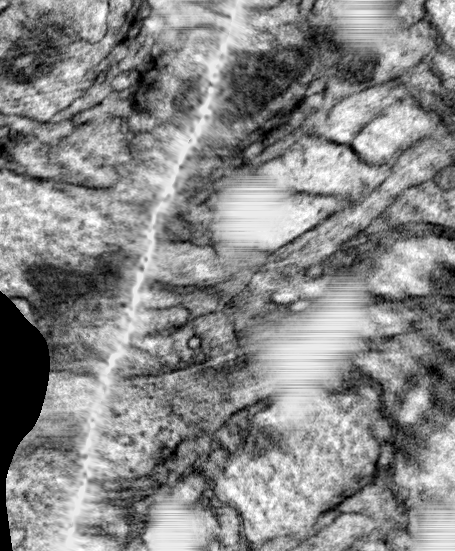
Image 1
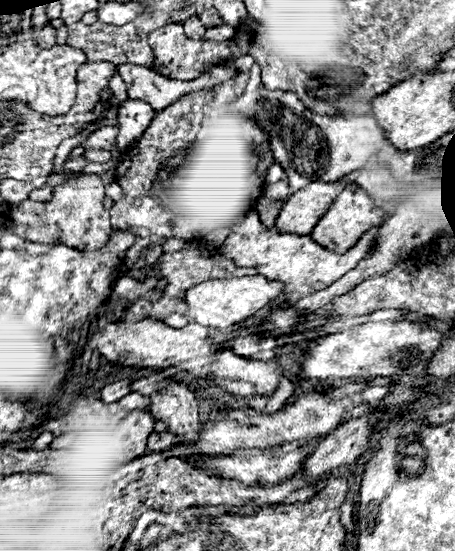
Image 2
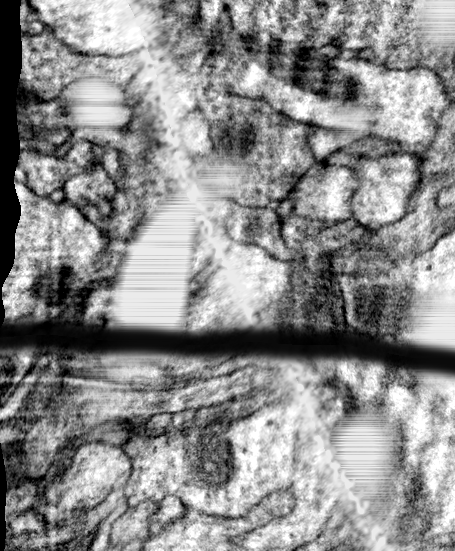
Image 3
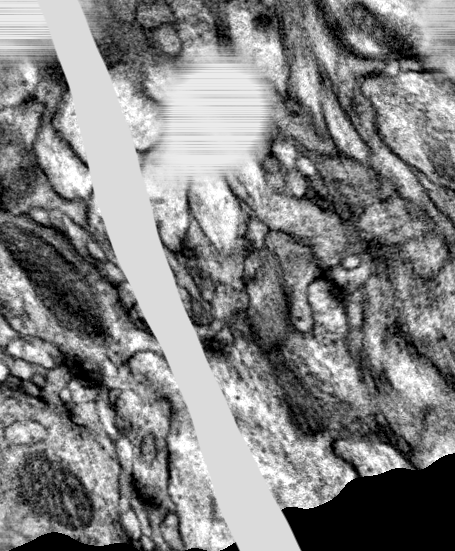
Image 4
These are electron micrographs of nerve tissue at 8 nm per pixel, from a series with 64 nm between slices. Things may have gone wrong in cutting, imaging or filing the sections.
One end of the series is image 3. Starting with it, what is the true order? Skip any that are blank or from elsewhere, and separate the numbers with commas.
3, 2, 1, 4

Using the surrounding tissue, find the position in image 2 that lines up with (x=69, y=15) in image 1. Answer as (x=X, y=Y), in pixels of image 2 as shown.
(x=32, y=91)

